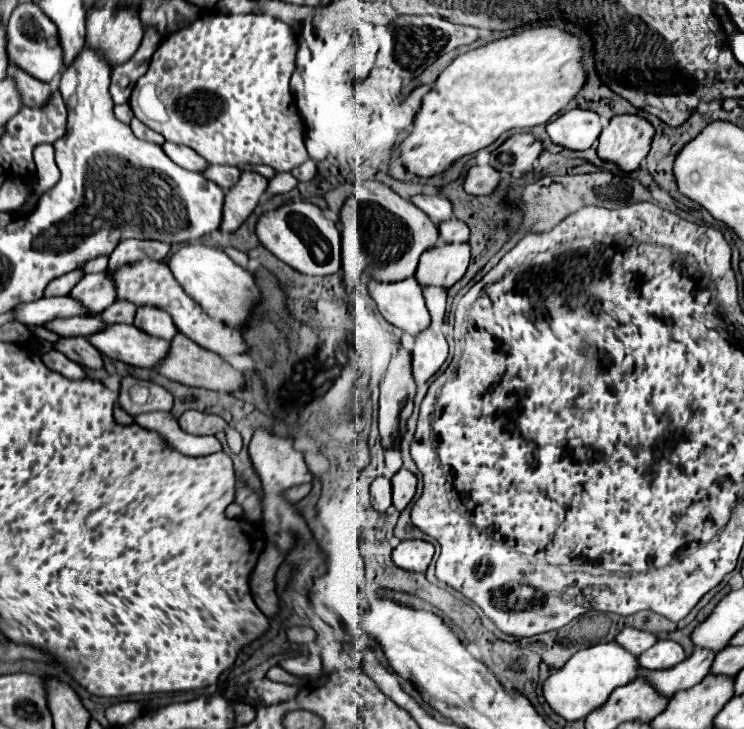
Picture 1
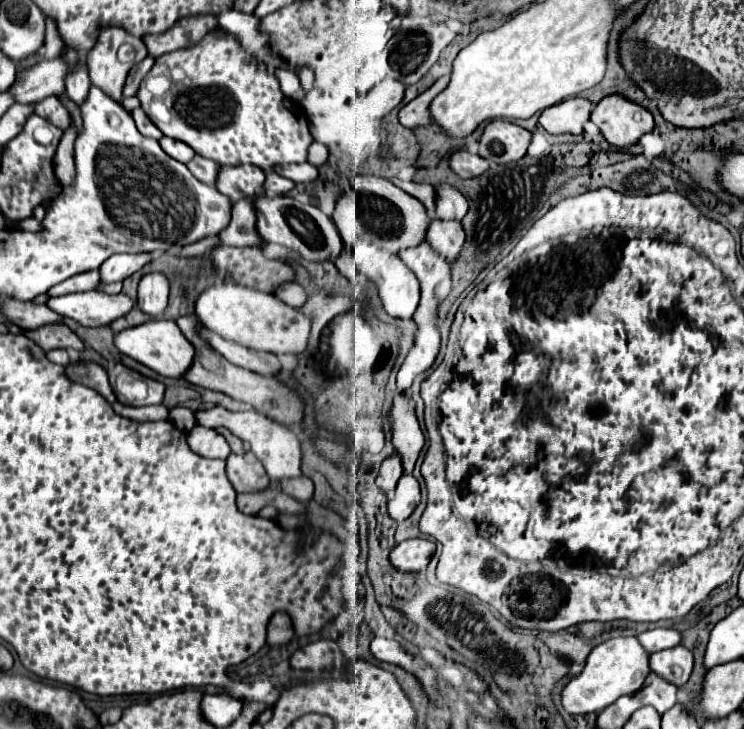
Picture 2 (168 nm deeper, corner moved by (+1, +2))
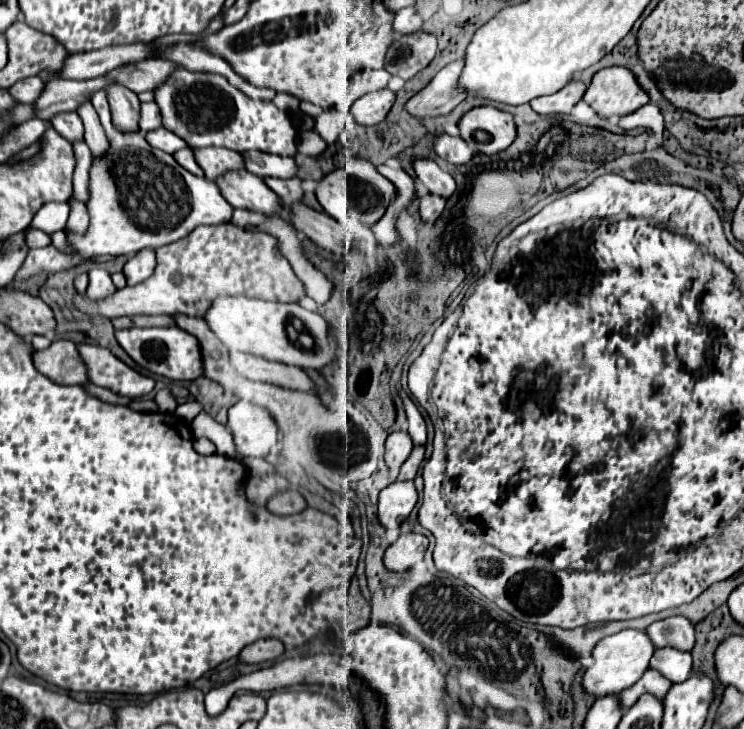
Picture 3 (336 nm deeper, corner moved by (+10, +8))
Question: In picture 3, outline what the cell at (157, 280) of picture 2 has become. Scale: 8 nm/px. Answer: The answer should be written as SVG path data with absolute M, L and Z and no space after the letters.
M140 250L136 256L132 256L124 266L124 276L130 286L148 280L154 274L156 268L156 256L154 250Z

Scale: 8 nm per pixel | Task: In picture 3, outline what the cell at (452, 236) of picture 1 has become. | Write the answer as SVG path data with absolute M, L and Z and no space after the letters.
M416 160L414 170L430 194L450 198L456 192L454 178L448 172L444 172L434 160Z

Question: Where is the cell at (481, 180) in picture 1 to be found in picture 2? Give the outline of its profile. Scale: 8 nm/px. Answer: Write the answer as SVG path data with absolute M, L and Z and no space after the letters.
M467 150L453 152L449 158L449 164L451 164L451 170L461 178L475 178L489 168L489 162L485 158L481 158L479 154L471 154Z

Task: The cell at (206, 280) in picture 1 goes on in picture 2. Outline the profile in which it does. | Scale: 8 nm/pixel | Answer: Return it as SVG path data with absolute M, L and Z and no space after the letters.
M211 284L211 288L199 294L195 314L215 334L237 342L241 346L273 352L273 354L303 354L307 350L311 334L311 318L303 312L287 306L273 294L263 294L237 284Z

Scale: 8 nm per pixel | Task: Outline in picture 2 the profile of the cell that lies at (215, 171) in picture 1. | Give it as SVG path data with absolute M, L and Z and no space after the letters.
M195 156L193 160L187 162L187 168L193 172L195 178L199 178L201 182L205 184L215 184L215 178L217 178L217 172L219 172L219 164L209 160L209 158L203 158L203 156Z

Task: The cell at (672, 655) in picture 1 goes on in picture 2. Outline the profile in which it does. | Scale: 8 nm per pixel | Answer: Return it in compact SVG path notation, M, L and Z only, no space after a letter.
M685 646L651 654L651 670L675 686L683 686L693 670L693 654Z

